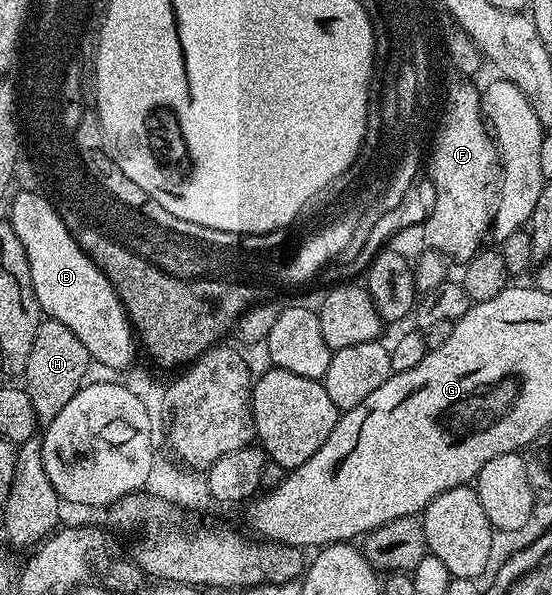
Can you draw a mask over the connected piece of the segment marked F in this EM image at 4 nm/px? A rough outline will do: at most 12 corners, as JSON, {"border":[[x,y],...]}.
{"border":[[458,80],[429,147],[431,251],[464,264],[492,225],[498,148]]}

